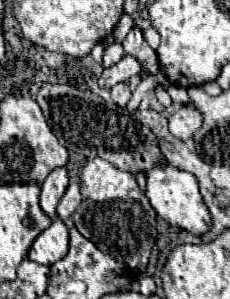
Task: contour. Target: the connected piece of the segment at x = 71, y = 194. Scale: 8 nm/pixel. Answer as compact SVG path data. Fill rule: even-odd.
M72 181L70 187L66 189L64 197L58 203L58 217L62 221L68 221L72 217L72 213L76 211L78 205L80 205L80 185L76 181Z

